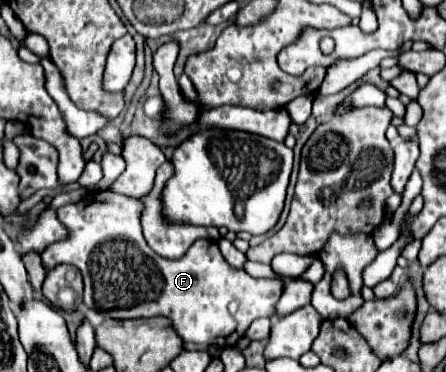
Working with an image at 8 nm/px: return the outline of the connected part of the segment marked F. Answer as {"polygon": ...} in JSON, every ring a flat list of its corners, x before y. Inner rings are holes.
{"polygon":[[161,166,153,190,141,200,125,198,111,190,95,190,87,192,77,204,57,208,57,218,67,228,67,238,49,244,41,252,43,264,47,270,57,264,79,266,85,280,85,306,107,318,125,320,167,316,185,342,217,348,235,346,255,318,275,316,275,306,283,292,283,280,253,278,245,270,231,268,215,242,221,238,217,228,199,228,181,222,175,226,169,224,161,212,161,194,171,174,174,174,173,166],[143,202,145,218,141,218],[147,244,157,254,153,254]]}

